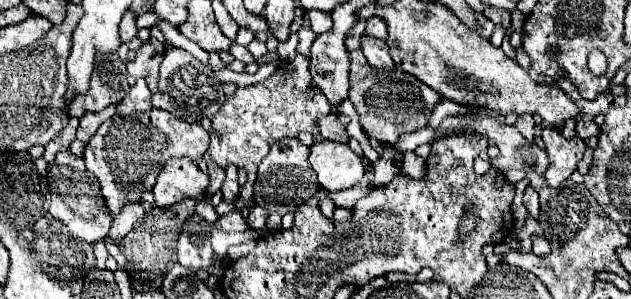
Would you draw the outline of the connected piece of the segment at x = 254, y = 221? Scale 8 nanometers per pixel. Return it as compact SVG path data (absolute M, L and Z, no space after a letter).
M253 205L253 207L251 207L251 213L249 213L249 217L247 217L247 225L249 225L251 229L263 229L265 223L267 223L267 211L265 211L263 207Z

